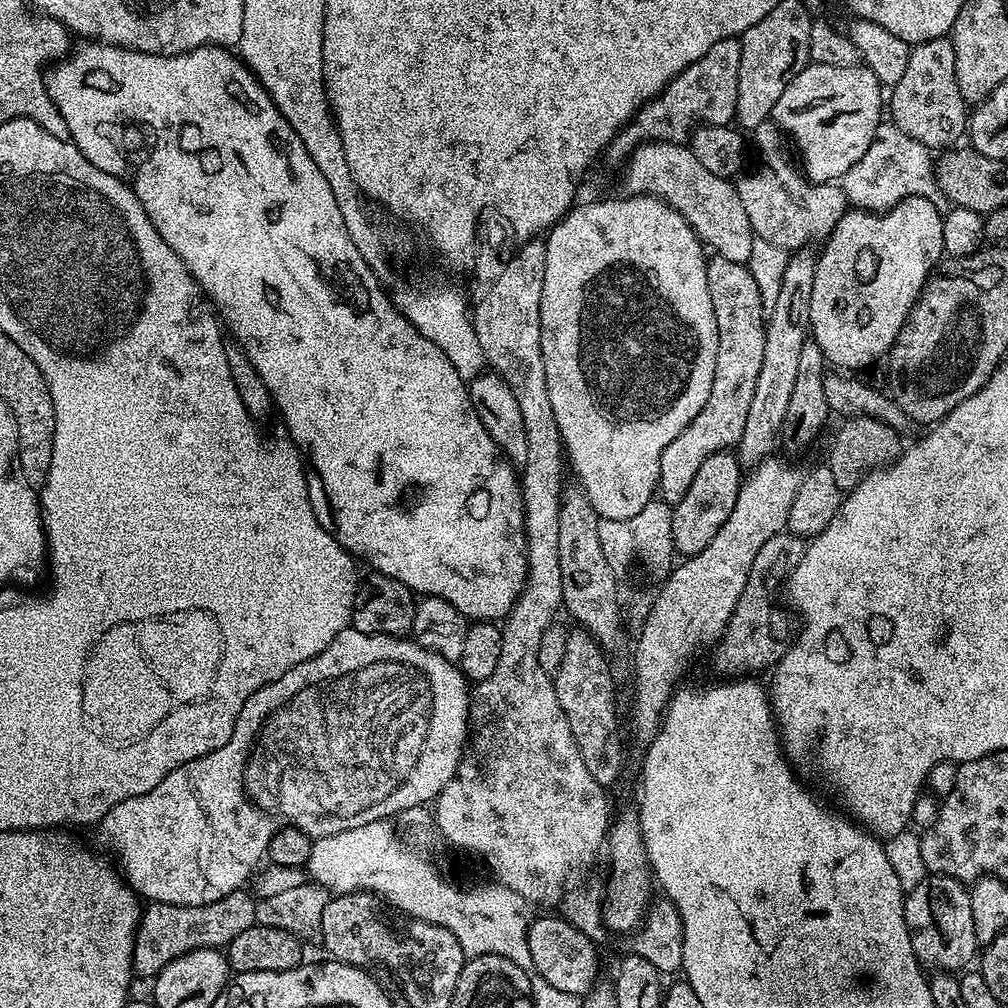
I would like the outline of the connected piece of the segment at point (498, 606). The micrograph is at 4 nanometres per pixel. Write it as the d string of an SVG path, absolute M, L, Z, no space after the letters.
M84 42L81 45L81 48L73 47L67 57L59 61L46 76L48 93L54 102L54 106L58 106L62 118L66 118L68 135L72 143L76 145L78 151L86 159L94 162L94 166L98 166L98 170L106 170L106 174L114 174L120 177L125 184L132 187L138 202L142 202L150 222L154 222L158 234L162 234L166 246L170 246L170 250L174 250L174 254L178 254L178 258L182 258L186 270L190 270L190 274L195 278L201 293L210 301L213 309L218 313L223 327L227 329L230 336L230 331L232 331L231 339L244 347L250 362L254 362L254 370L258 370L258 374L262 374L262 382L266 382L266 386L270 390L275 411L278 416L280 412L285 426L288 427L289 433L287 432L287 435L306 457L311 471L312 468L316 471L316 476L320 479L321 486L324 487L324 496L328 499L329 506L332 507L332 524L330 523L330 528L337 542L347 552L351 552L353 557L361 558L360 556L364 556L365 562L372 567L369 569L375 570L379 575L398 578L398 582L402 582L411 592L419 594L421 597L437 596L446 602L450 602L450 606L457 608L462 615L468 617L469 621L503 621L507 617L509 610L514 606L516 599L520 596L521 590L524 589L524 583L528 577L528 559L524 553L526 550L524 494L520 491L517 469L496 447L494 438L490 438L490 434L486 434L486 426L482 426L482 418L478 418L474 406L468 401L468 384L460 377L458 370L454 370L454 362L450 362L450 358L446 358L446 354L442 354L442 350L438 350L438 346L434 346L434 342L430 342L430 338L422 335L402 315L399 308L393 304L391 295L386 291L386 288L384 292L383 286L380 285L383 284L381 277L377 276L374 269L368 265L366 258L362 258L362 254L358 254L358 246L354 246L354 241L350 238L350 230L346 230L342 210L338 210L338 202L334 202L334 190L330 190L330 182L326 182L326 174L322 174L322 170L318 170L318 165L314 163L314 158L310 158L310 154L306 154L306 146L302 146L302 138L292 129L290 122L286 122L286 118L280 113L275 102L272 101L271 94L264 89L264 85L252 73L251 68L240 59L239 55L224 46L203 44L200 48L183 52L177 56L155 56L149 52L135 52L129 48L119 48L113 44Z

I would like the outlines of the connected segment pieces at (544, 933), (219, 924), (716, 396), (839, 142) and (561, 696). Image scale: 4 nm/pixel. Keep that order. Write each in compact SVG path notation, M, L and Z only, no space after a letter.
M540 916L531 921L528 925L528 949L532 959L532 968L535 975L540 976L554 986L554 990L562 990L566 994L574 994L578 997L585 997L598 983L596 975L600 972L600 956L596 953L597 941L591 940L582 930L578 930L570 921L556 916Z
M241 890L218 898L206 906L174 906L149 903L143 909L140 925L136 928L136 942L132 951L132 970L137 977L155 978L174 958L199 948L223 949L238 934L257 924L255 908L257 897L251 891Z
M713 255L708 260L706 282L710 286L710 302L714 302L714 322L718 322L718 358L714 362L714 386L710 386L710 398L706 406L698 410L698 418L662 450L658 462L659 499L671 506L682 502L698 466L715 452L735 449L746 427L746 414L750 410L750 398L754 398L754 386L758 386L758 369L762 366L762 349L766 346L762 312L762 298L758 285L747 264L730 262L730 258Z
M860 62L854 66L809 63L782 90L782 98L774 102L770 120L781 133L792 136L804 159L803 175L813 184L840 182L869 149L882 123L880 91L879 78Z
M583 630L569 631L566 638L566 654L562 666L554 674L558 706L570 722L570 734L580 748L586 770L605 790L620 776L620 736L616 733L616 696L612 693L614 681L604 651L596 645L596 639Z

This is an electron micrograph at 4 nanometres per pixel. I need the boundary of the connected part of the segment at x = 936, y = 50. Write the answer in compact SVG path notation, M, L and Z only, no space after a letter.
M949 37L932 39L911 47L908 65L900 80L890 90L890 120L904 134L914 138L929 150L946 150L957 145L967 133L968 103L962 98L954 70L954 48Z

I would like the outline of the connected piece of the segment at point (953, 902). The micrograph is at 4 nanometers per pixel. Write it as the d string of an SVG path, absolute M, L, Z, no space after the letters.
M929 874L918 886L907 889L904 917L910 946L914 946L914 954L925 969L956 974L967 969L972 959L972 963L977 959L974 914L970 911L968 893L969 889L961 881L939 874Z

